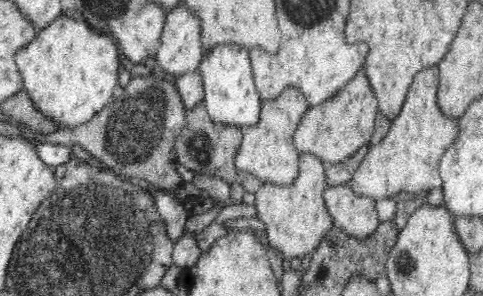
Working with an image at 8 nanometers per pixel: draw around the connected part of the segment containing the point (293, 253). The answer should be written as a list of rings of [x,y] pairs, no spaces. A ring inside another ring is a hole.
[[[300,152],[298,175],[290,184],[258,183],[254,189],[257,217],[265,225],[262,238],[282,253],[286,265],[294,257],[312,255],[322,235],[333,226],[323,198],[327,187],[325,168],[326,165],[313,152]]]

